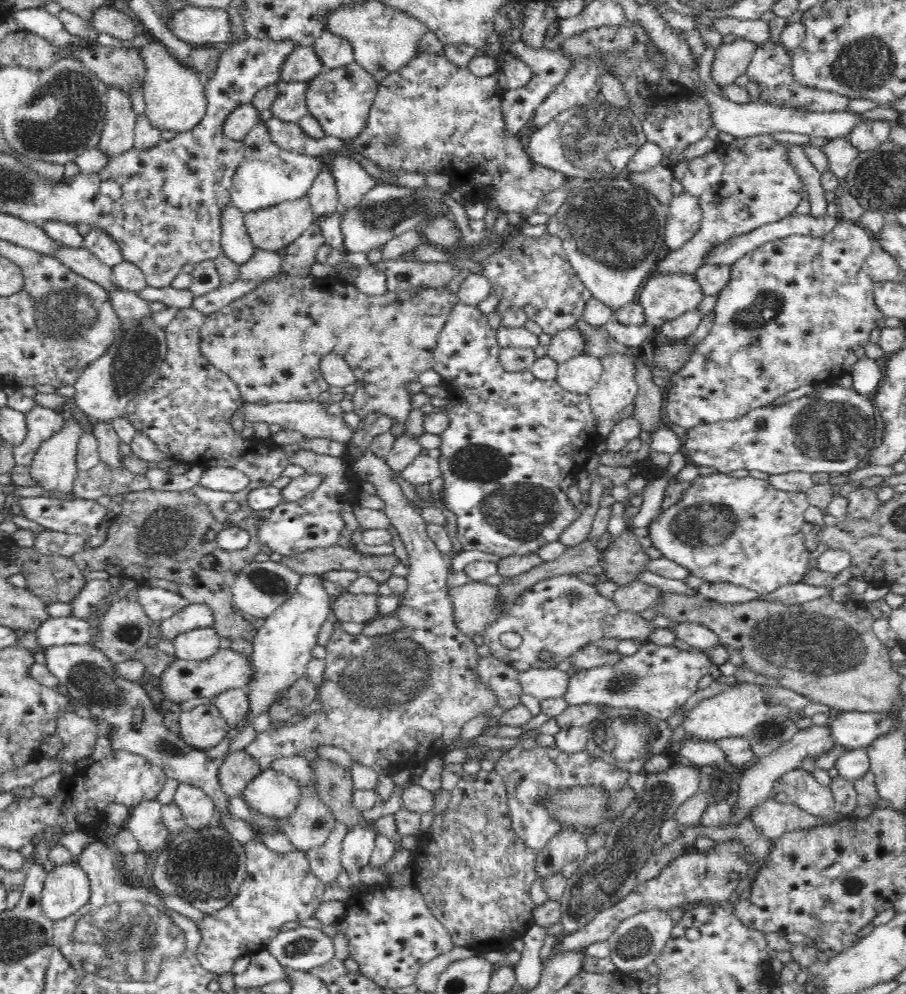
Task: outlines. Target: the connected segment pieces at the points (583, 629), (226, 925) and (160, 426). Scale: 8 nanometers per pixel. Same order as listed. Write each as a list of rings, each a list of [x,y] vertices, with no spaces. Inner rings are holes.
[[[572,573],[534,583],[517,598],[512,609],[505,611],[494,624],[486,628],[482,636],[484,644],[489,646],[494,657],[517,671],[524,672],[530,668],[556,668],[557,664],[566,660],[568,656],[575,655],[588,642],[594,642],[600,638],[648,642],[650,634],[656,628],[651,622],[644,620],[636,612],[620,611],[613,600],[601,596],[593,584],[582,581],[576,573]],[[574,592],[580,594],[580,600],[572,598]],[[504,632],[518,632],[522,636],[522,642],[518,648],[508,648],[500,643],[500,636]],[[542,650],[549,650],[553,657],[549,661],[539,661],[537,656]]]
[[[251,840],[243,847],[246,872],[238,894],[222,910],[211,912],[195,921],[202,933],[201,944],[196,952],[197,960],[206,971],[218,976],[232,973],[234,963],[241,956],[251,957],[267,948],[286,922],[312,923],[314,912],[323,901],[325,887],[311,872],[306,851],[295,849],[290,854],[280,854],[266,847],[262,840]]]
[[[194,307],[183,308],[178,311],[174,320],[164,328],[167,338],[167,355],[164,364],[160,368],[160,376],[152,388],[145,391],[139,391],[136,396],[126,406],[125,418],[136,428],[137,431],[146,434],[160,451],[170,455],[172,461],[177,464],[190,466],[200,465],[201,467],[231,467],[243,473],[249,483],[244,490],[239,492],[214,491],[200,484],[191,489],[193,494],[200,498],[200,501],[208,506],[210,513],[215,517],[217,522],[225,526],[234,526],[242,520],[250,517],[252,509],[248,505],[248,494],[256,488],[270,486],[273,481],[282,476],[285,468],[291,464],[292,454],[298,450],[311,450],[316,454],[327,454],[328,456],[341,457],[346,454],[344,444],[336,440],[325,438],[305,438],[297,443],[280,446],[270,440],[259,440],[256,438],[243,439],[240,435],[234,433],[230,419],[238,408],[241,408],[244,400],[238,385],[224,372],[212,366],[207,358],[204,358],[199,351],[201,341],[201,330],[205,320],[205,315],[198,312]],[[228,501],[237,502],[240,509],[234,513],[224,511],[224,503]]]

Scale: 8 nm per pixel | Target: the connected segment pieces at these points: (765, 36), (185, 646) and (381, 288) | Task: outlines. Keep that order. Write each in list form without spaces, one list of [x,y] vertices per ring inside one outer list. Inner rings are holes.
[[[713,18],[715,30],[724,36],[734,34],[738,39],[748,40],[758,45],[770,41],[769,23],[761,19],[744,20],[735,18]]]
[[[214,627],[196,628],[173,638],[175,655],[184,660],[206,660],[220,648],[220,635]]]
[[[368,251],[352,253],[346,252],[348,260],[360,268],[360,274],[355,279],[355,287],[364,294],[378,296],[387,291],[387,276],[376,271],[374,264],[368,261]]]

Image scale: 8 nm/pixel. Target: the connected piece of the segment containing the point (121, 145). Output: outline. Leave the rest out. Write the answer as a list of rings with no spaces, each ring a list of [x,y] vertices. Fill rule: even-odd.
[[[109,86],[108,96],[106,96],[106,114],[106,127],[96,147],[106,153],[108,158],[112,158],[134,148],[138,114],[134,112],[129,94]]]

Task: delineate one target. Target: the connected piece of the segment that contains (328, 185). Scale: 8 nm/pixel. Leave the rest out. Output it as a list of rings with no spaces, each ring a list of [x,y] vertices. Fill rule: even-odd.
[[[328,164],[321,168],[318,176],[313,180],[307,197],[312,205],[312,211],[314,211],[314,218],[337,210],[339,198],[336,181]]]

